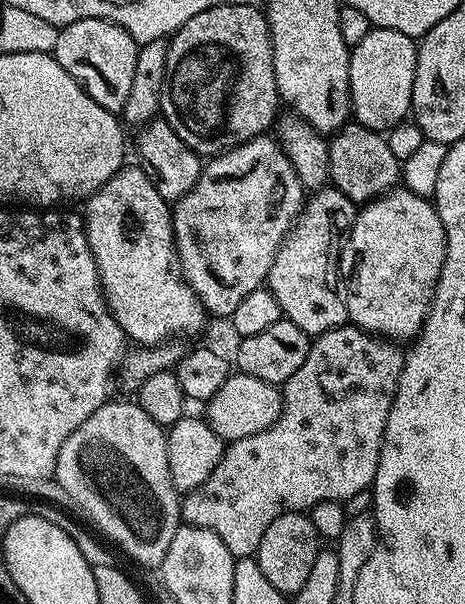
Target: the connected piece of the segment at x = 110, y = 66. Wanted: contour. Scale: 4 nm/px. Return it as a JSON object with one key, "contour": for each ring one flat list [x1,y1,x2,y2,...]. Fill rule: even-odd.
{"contour":[[79,19,58,32,51,52,59,67,63,67,63,71,67,71,67,75,71,75,99,107,120,114,131,91,138,48,137,41,115,23,103,19]]}

